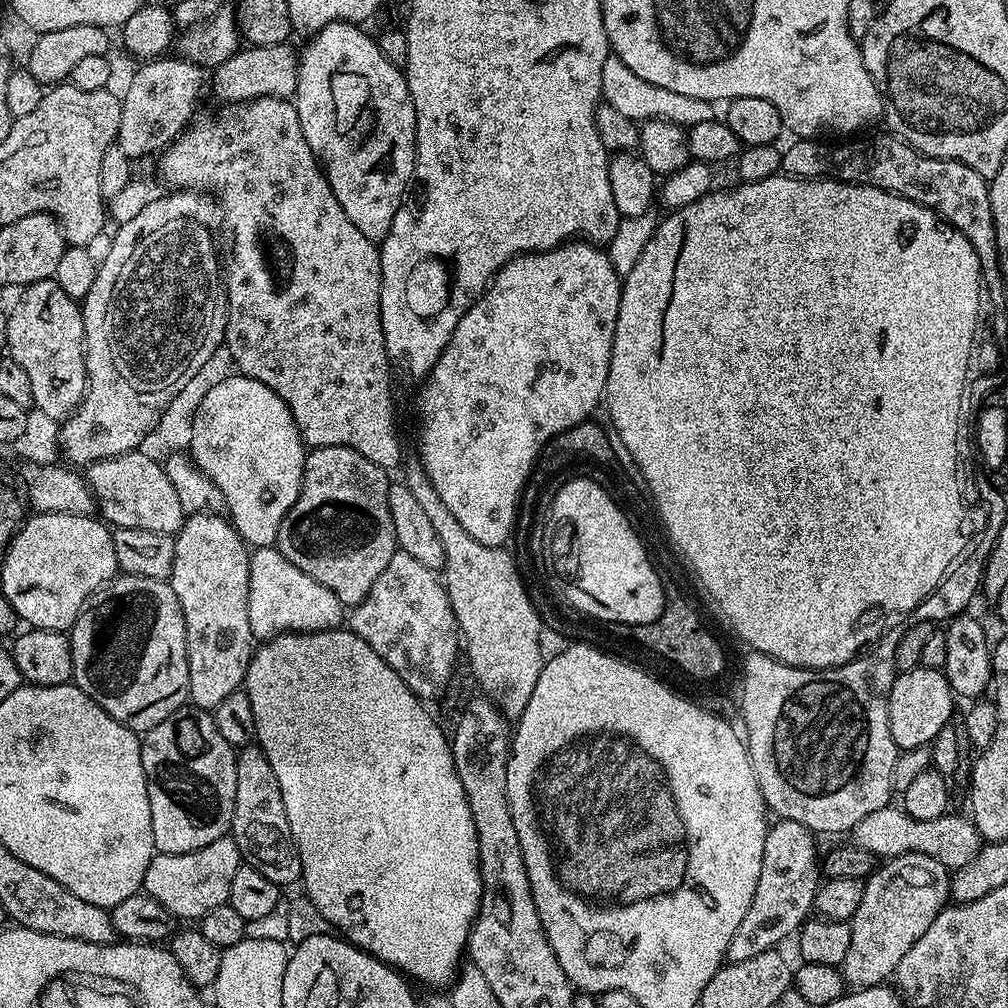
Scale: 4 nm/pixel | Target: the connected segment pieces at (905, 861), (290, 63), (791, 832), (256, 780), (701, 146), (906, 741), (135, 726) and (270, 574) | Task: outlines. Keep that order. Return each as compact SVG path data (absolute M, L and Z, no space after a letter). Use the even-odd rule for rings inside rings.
M907 852L901 856L891 857L887 862L881 863L871 876L864 880L864 893L862 894L862 903L858 905L858 910L854 910L851 918L852 933L850 934L850 950L846 953L842 965L845 985L849 989L859 990L862 988L875 988L883 985L884 980L893 975L898 966L898 962L902 962L902 958L906 958L906 950L910 950L910 946L914 946L914 942L918 942L918 938L922 938L922 934L926 934L926 930L930 930L930 922L934 922L934 918L938 918L938 914L945 908L950 900L950 872L944 867L942 862L938 862L934 858L930 858L926 854L918 854L917 852Z
M285 42L282 44L275 44L274 46L266 46L265 48L248 46L243 50L237 50L226 62L216 65L214 69L214 75L216 75L216 77L214 77L213 80L211 77L210 80L210 88L212 84L213 94L216 95L218 99L224 100L220 102L228 106L235 106L250 100L257 100L263 96L295 97L298 52L297 49L292 49L290 45L291 43Z
M777 819L766 834L762 850L762 874L758 874L758 890L734 938L730 938L727 959L746 962L754 954L773 951L788 935L799 933L800 925L809 919L816 903L816 889L822 883L822 864L816 860L817 837L804 824Z
M244 746L236 753L238 786L234 794L234 814L230 835L238 846L241 861L270 882L287 886L301 879L300 855L286 822L286 806L282 806L282 790L274 778L274 766L259 746Z
M714 119L710 122L698 122L689 127L688 150L682 146L683 127L678 124L671 124L664 120L647 120L640 128L640 156L656 176L667 176L685 167L690 158L699 163L715 164L724 160L731 161L739 155L742 147L737 135L730 130L728 124L721 119Z
M915 668L897 675L888 699L890 734L897 749L922 748L931 745L938 730L949 727L954 693L939 668Z
M120 574L107 585L106 591L99 599L91 606L85 607L77 620L72 623L71 683L82 689L95 704L102 706L102 710L106 710L110 718L122 722L137 734L149 732L151 728L158 726L158 722L170 718L170 714L185 707L190 700L186 622L182 614L182 606L178 602L178 594L174 594L168 580Z
M274 546L253 549L249 555L250 590L247 591L247 614L249 615L250 630L255 639L266 642L275 636L292 632L327 632L339 627L346 616L344 605L338 602L334 593L314 581L308 574L294 566L280 550Z

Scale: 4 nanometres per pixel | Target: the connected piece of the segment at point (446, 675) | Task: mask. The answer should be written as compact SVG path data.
M397 550L390 558L390 563L386 565L386 570L382 570L382 574L378 574L378 582L374 582L374 586L370 586L370 594L366 594L366 598L362 598L362 602L351 609L350 620L351 616L351 631L355 632L358 638L362 638L362 642L366 642L366 646L370 646L370 650L374 650L374 654L378 654L378 658L382 658L382 662L386 662L386 666L390 666L390 670L394 670L394 674L398 674L398 678L402 678L402 682L406 682L406 686L413 694L427 698L427 696L440 696L447 690L448 683L452 680L452 671L456 668L456 655L459 652L461 655L462 652L462 637L456 626L456 615L448 601L448 590L444 587L441 577L433 569L422 566L422 562L410 558L410 554Z

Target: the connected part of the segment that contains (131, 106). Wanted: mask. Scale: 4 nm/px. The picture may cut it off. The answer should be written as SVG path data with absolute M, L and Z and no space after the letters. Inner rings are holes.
M183 58L168 59L141 63L137 67L140 69L129 78L128 89L122 92L115 145L129 158L159 153L185 131L193 119L192 111L196 108L200 87L206 84L205 69Z

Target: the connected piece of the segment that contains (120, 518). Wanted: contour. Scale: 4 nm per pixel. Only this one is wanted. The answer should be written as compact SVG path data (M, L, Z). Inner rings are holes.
M144 450L127 452L114 458L87 465L86 479L92 497L96 499L99 515L112 528L154 530L154 534L175 537L186 519L174 484L164 472L158 459L147 456Z

